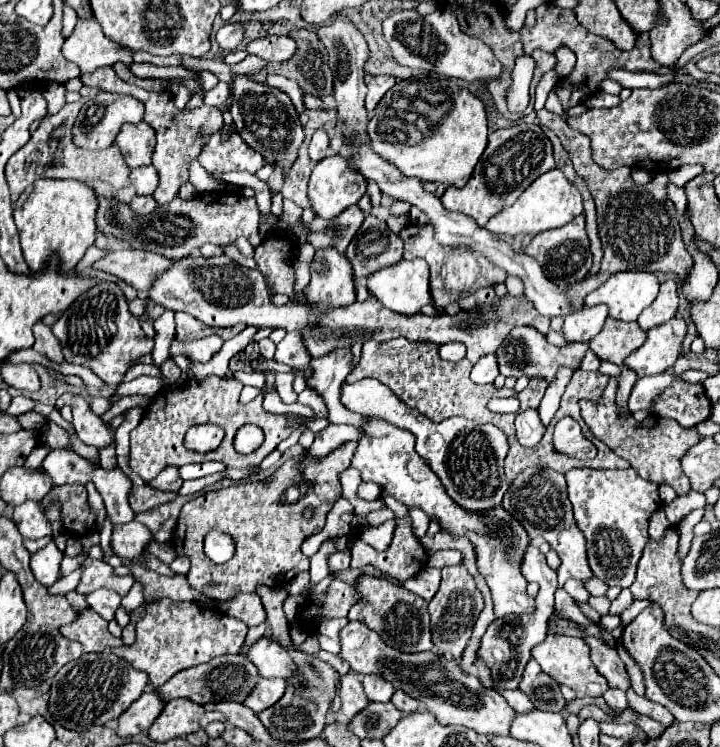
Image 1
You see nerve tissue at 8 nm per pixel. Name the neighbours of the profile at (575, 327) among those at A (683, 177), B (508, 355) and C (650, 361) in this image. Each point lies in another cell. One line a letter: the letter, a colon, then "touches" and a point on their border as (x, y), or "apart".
A: apart
B: touches (578, 342)
C: apart

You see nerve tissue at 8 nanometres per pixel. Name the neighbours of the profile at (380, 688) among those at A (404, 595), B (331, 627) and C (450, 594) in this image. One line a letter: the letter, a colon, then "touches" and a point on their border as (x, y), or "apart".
A: apart
B: apart
C: apart

